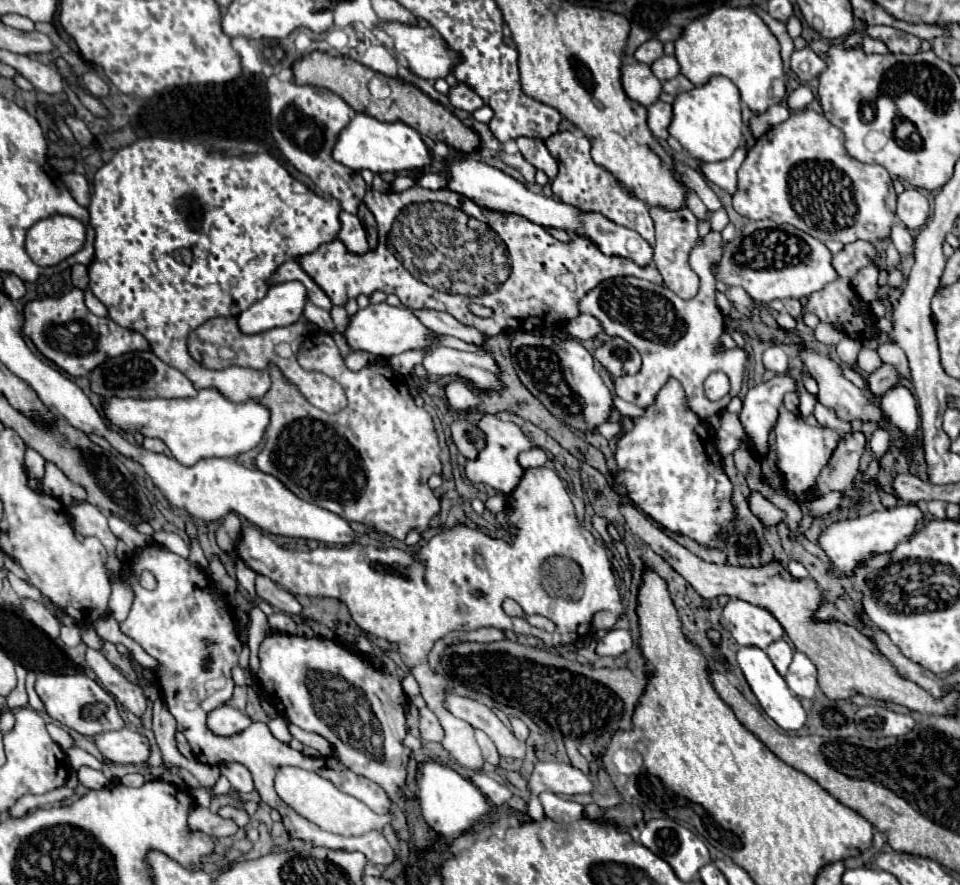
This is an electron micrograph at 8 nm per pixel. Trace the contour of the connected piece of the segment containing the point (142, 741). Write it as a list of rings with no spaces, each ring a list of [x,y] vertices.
[[[128,728],[102,732],[94,738],[94,744],[106,760],[118,764],[144,764],[150,756],[148,740]]]

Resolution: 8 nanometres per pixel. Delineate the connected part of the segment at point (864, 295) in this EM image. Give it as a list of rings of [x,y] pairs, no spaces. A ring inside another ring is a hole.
[[[870,260],[868,266],[860,268],[854,274],[852,286],[854,286],[856,294],[864,302],[874,302],[876,300],[876,294],[878,294],[878,268],[876,268],[876,262],[874,260]]]

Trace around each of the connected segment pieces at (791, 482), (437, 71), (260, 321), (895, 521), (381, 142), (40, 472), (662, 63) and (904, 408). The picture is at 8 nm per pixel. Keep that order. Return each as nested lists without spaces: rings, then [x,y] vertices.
[[[784,406],[780,408],[780,418],[778,418],[774,434],[776,434],[778,470],[782,472],[786,488],[794,494],[810,492],[812,486],[816,484],[820,470],[828,464],[828,460],[830,460],[830,456],[832,456],[832,452],[840,440],[838,434],[834,430],[808,424],[796,412],[788,412]]]
[[[378,22],[376,26],[392,38],[396,54],[408,62],[408,68],[418,78],[424,78],[430,82],[434,82],[438,78],[446,78],[454,70],[454,66],[460,62],[460,54],[456,50],[448,48],[444,38],[432,26],[420,28],[420,26],[406,26],[406,24],[398,24],[398,22]]]
[[[302,282],[274,284],[262,300],[254,302],[238,316],[240,330],[244,334],[256,334],[294,324],[302,318],[306,300],[306,288]]]
[[[902,504],[892,510],[886,508],[882,512],[870,512],[870,514],[856,516],[856,518],[836,520],[820,532],[820,536],[816,538],[816,546],[824,550],[826,558],[830,560],[838,576],[852,578],[858,564],[868,562],[876,554],[888,554],[896,550],[898,542],[908,540],[912,532],[916,532],[916,526],[920,520],[922,520],[922,512],[916,504]]]
[[[356,114],[348,128],[340,132],[340,140],[334,148],[334,160],[342,162],[352,170],[372,170],[382,172],[412,172],[422,170],[432,162],[432,152],[424,138],[410,126],[402,122],[380,122],[366,114]]]
[[[32,448],[26,450],[26,462],[24,462],[24,468],[26,468],[26,474],[36,478],[38,482],[42,482],[44,478],[44,466],[46,466],[46,460]]]
[[[662,56],[660,60],[656,60],[652,64],[652,72],[660,82],[666,82],[666,80],[680,74],[680,64],[678,64],[678,60],[674,56]]]
[[[896,384],[890,390],[886,390],[879,407],[885,417],[891,417],[891,421],[901,421],[901,431],[907,431],[909,436],[914,435],[919,429],[918,405],[906,386]]]

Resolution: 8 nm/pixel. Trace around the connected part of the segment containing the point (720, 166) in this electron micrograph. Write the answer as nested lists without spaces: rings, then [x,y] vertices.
[[[738,148],[728,160],[720,160],[716,164],[702,164],[702,170],[710,182],[720,186],[728,194],[734,194],[738,188],[736,172],[738,172],[740,164],[744,162],[744,158],[746,158],[746,150]]]

